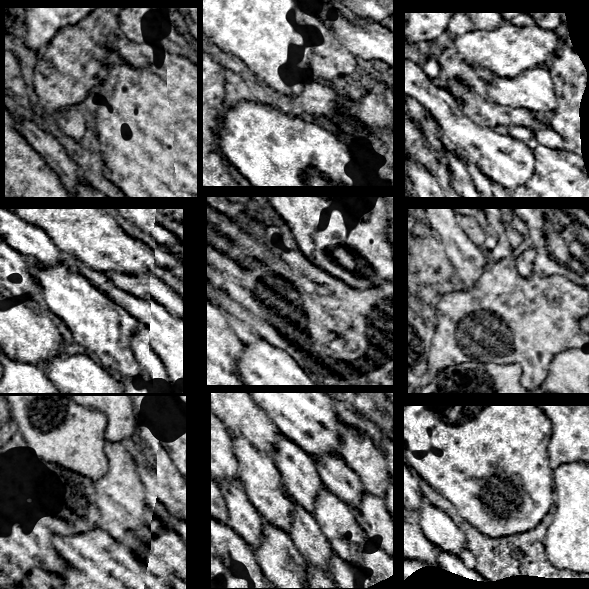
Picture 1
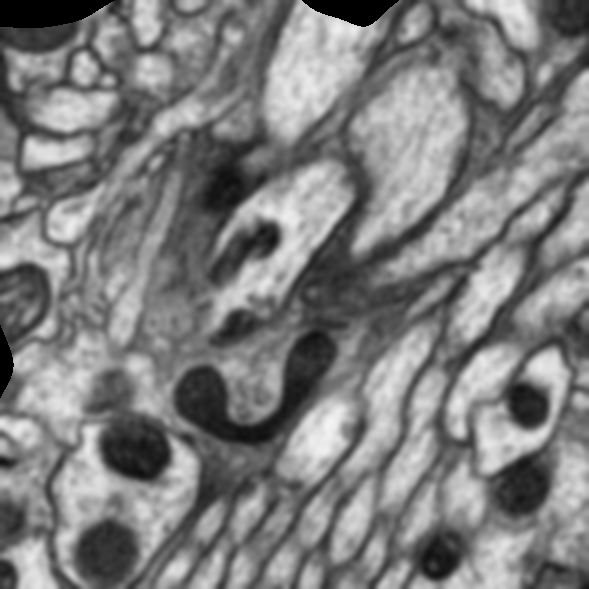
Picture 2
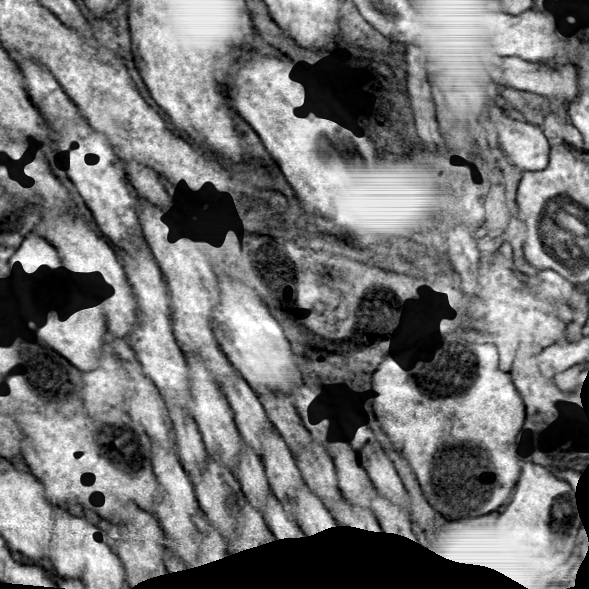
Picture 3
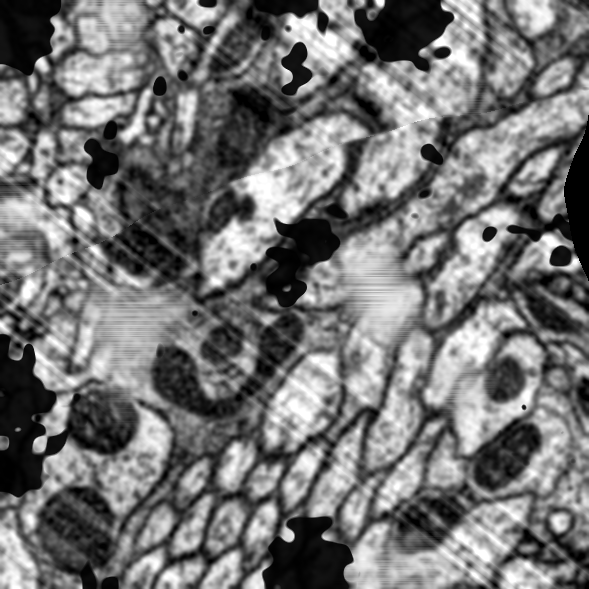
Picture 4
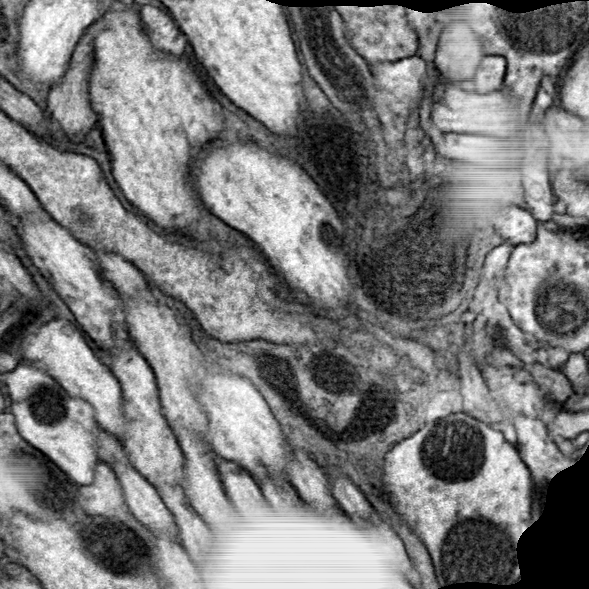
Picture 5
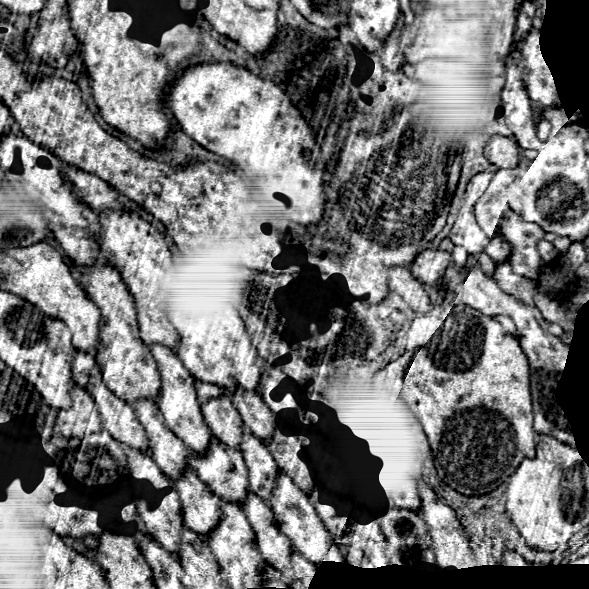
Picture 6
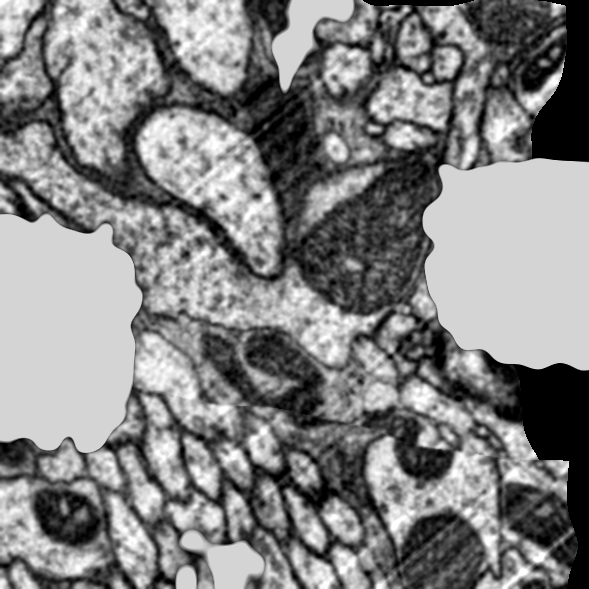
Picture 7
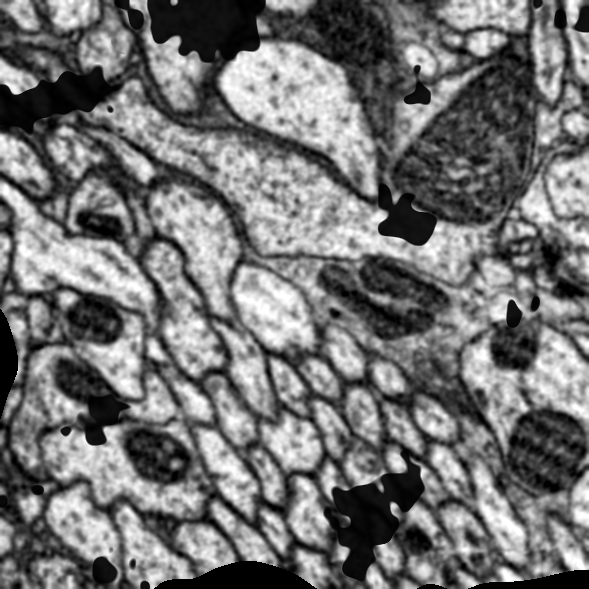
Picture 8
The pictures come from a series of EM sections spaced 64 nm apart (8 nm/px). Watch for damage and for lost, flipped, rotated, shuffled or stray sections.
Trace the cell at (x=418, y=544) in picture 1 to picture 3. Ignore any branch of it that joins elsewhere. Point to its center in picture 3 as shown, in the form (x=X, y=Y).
(x=353, y=481)

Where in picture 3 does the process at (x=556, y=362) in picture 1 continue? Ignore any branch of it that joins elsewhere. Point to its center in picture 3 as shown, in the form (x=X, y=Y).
(x=557, y=358)

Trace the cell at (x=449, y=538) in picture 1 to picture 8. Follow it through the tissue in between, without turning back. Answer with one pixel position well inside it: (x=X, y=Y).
(x=431, y=416)

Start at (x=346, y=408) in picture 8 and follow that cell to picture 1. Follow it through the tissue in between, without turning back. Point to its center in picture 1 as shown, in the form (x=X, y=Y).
(x=373, y=515)

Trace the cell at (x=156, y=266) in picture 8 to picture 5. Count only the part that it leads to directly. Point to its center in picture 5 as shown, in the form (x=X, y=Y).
(x=152, y=447)

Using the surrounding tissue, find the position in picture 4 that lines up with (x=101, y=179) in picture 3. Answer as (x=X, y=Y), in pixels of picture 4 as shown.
(x=463, y=265)

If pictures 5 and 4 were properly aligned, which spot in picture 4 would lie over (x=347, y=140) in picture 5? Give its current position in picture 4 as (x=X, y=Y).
(x=234, y=101)

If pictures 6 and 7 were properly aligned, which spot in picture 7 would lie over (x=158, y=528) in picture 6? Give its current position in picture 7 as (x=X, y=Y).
(x=138, y=583)

